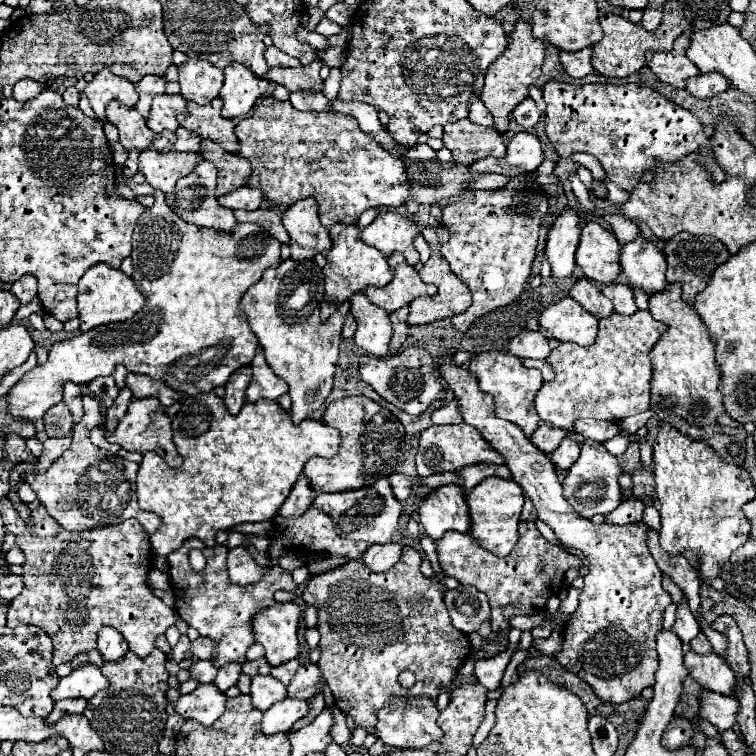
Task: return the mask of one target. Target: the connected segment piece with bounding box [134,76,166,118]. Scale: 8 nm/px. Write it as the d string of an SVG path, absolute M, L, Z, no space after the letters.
M144 76L140 82L134 84L136 86L136 92L140 94L140 100L138 104L134 106L144 118L148 118L148 112L150 112L150 104L152 104L152 98L160 92L164 92L164 86L166 86L166 80L162 76Z

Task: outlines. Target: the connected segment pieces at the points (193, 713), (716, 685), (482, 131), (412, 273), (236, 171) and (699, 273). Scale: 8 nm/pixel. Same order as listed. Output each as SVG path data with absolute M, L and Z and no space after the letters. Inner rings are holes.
M214 682L200 684L194 692L180 696L180 700L174 704L174 710L184 718L210 726L226 710L226 694L222 694Z
M688 652L684 656L684 666L688 668L688 674L710 692L718 692L722 696L732 696L732 688L736 684L734 672L726 664L724 658L718 654L706 654L700 656L696 652Z
M470 118L444 126L444 146L452 152L458 164L470 164L486 156L506 156L506 138L494 130L474 124Z
M402 262L394 268L394 278L388 286L368 286L366 296L386 312L394 312L402 306L408 306L418 296L434 296L436 290L438 288L434 284L422 282L418 272L408 262Z
M203 139L200 144L200 156L214 164L218 170L215 194L217 197L228 194L242 186L250 174L250 162L237 154L231 154L220 148L216 142Z
M680 232L676 238L668 240L664 244L664 254L666 254L666 260L668 260L666 280L670 284L672 282L682 284L682 300L688 306L694 306L696 294L708 286L714 270L730 258L726 246L720 240L716 240L712 236L694 236L694 234L688 234L688 232Z

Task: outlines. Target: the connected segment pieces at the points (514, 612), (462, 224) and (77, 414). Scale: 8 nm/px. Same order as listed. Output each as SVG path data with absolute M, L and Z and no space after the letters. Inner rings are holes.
M520 522L520 538L514 550L500 558L484 550L470 534L448 532L440 542L436 542L438 560L446 576L456 578L464 586L476 586L482 590L492 606L490 626L496 632L510 628L512 616L534 616L542 614L550 596L560 594L564 586L564 574L572 566L580 566L582 560L566 552L560 544L548 542L536 528L534 522Z
M516 174L504 188L476 190L472 198L464 198L442 208L442 226L450 232L442 254L452 272L466 282L472 292L472 304L466 312L452 318L454 328L466 332L468 326L482 314L506 306L516 300L528 282L532 262L536 258L538 230L544 224L542 214L550 204L550 194L542 188L532 188L536 178L532 174ZM538 206L536 214L532 208Z
M74 382L64 384L64 402L70 408L74 422L80 422L80 418L82 418L82 390L78 384L74 384Z

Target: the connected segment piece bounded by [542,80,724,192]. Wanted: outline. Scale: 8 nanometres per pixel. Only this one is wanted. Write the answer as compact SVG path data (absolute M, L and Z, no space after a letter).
M550 80L542 88L544 102L546 102L546 136L556 148L560 158L570 158L576 152L588 152L606 170L608 178L618 184L622 190L632 190L636 180L646 180L652 176L652 170L656 168L656 162L676 162L678 158L684 158L690 152L698 152L702 148L700 162L708 168L710 176L716 182L724 180L724 172L714 164L710 156L708 136L704 134L702 122L692 116L682 106L676 106L674 102L660 96L650 86L642 84L564 84Z

